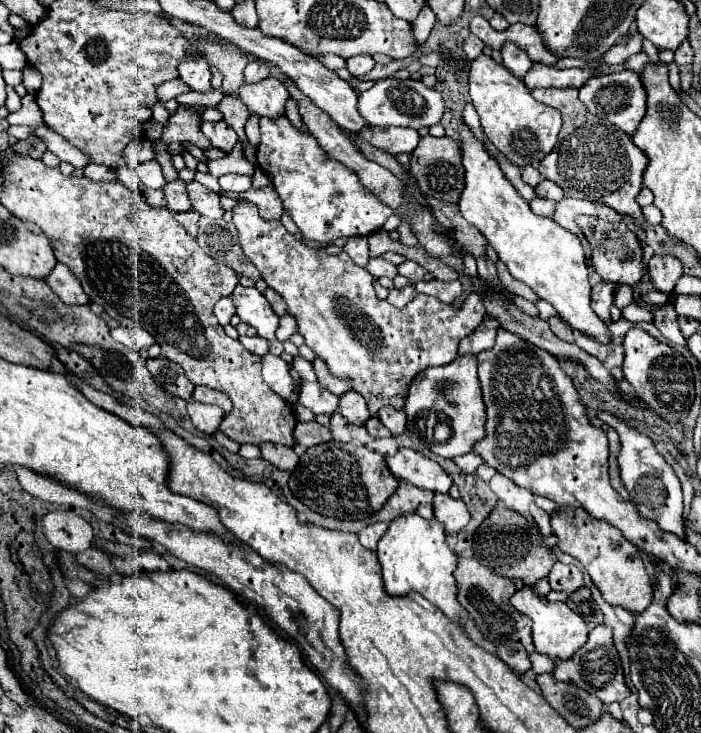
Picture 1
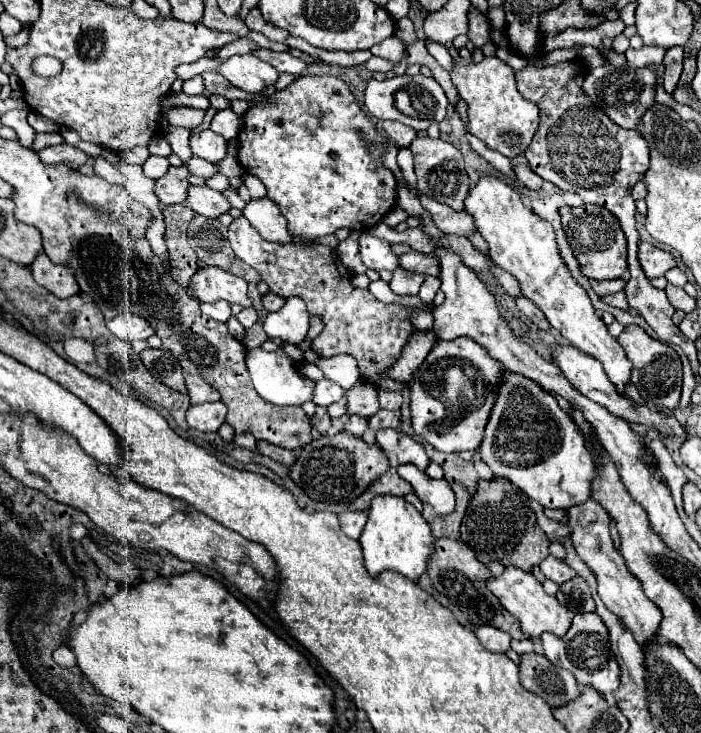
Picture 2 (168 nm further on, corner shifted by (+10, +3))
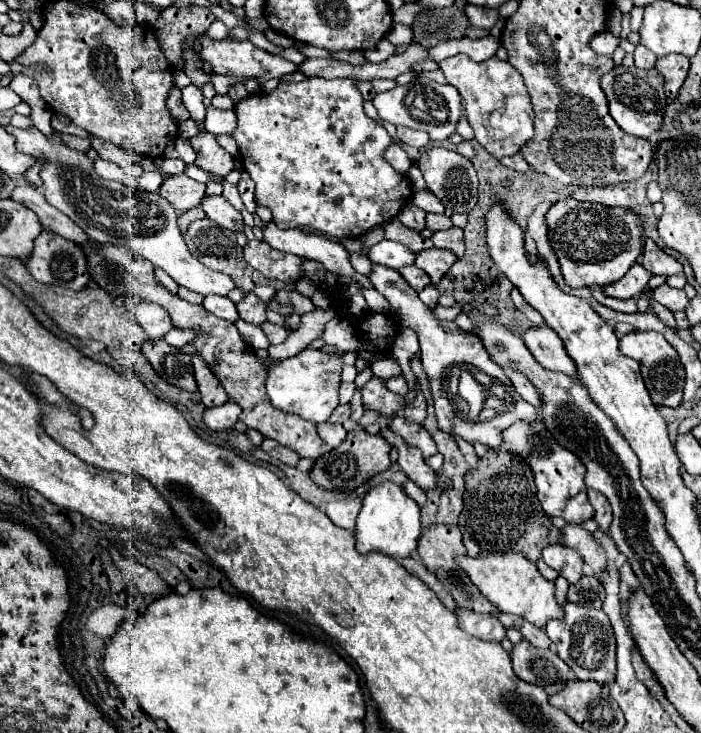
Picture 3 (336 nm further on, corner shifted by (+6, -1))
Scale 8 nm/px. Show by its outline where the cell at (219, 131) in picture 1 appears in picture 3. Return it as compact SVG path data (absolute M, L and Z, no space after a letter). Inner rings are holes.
M200 133L192 137L190 143L198 155L194 163L204 171L212 171L216 175L226 177L234 169L234 157L224 147L220 147L220 143L216 141L216 135Z

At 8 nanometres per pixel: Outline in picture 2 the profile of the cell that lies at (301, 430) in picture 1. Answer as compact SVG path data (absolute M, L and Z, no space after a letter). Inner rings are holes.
M316 407L316 415L312 417L312 429L320 435L326 435L330 431L330 415L326 407Z

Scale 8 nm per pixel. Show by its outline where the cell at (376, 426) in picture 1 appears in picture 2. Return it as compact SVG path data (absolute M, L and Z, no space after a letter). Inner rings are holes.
M378 411L368 419L370 429L388 429L388 427L400 427L400 411Z

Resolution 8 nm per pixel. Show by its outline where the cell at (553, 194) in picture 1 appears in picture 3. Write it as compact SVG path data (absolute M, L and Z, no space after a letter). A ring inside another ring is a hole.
M516 153L514 157L508 157L508 159L504 157L500 163L506 165L506 167L510 167L510 169L516 169L520 173L528 173L528 169L530 169L530 165L524 161L524 157L520 153Z

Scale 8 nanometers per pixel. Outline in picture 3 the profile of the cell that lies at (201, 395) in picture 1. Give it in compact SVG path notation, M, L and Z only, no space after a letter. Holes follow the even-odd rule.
M192 359L194 365L194 377L198 383L198 391L202 391L202 403L206 407L216 407L228 401L226 391L222 389L220 381L212 375L212 371L206 367L206 363L202 359Z

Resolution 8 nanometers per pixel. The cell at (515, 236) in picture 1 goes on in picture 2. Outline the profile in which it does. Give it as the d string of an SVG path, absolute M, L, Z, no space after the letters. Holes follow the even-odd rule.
M484 177L476 187L470 189L466 197L466 211L474 217L476 229L486 239L492 261L518 281L522 295L528 297L546 315L550 327L554 327L566 341L570 341L572 347L598 359L616 391L626 395L632 363L620 349L618 341L608 333L606 323L594 311L586 291L572 279L570 271L562 263L552 225L526 209L520 195L496 177Z

